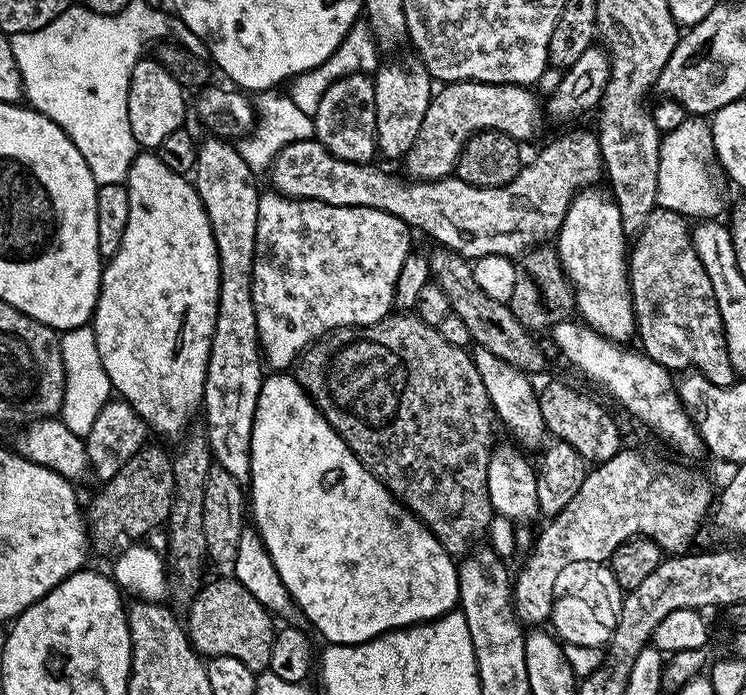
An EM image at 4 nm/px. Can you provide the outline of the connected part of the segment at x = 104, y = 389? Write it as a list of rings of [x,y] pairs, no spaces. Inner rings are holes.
[[[92,327],[67,329],[60,336],[60,349],[64,363],[64,401],[58,419],[70,426],[74,434],[87,438],[90,426],[94,426],[94,418],[98,418],[98,410],[108,403],[114,389],[102,366],[102,358],[98,358],[98,342]]]

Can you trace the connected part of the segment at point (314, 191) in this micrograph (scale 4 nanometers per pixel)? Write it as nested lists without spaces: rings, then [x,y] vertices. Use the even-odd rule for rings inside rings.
[[[576,132],[573,136],[562,136],[558,140],[552,140],[540,153],[536,156],[536,161],[532,165],[521,167],[520,173],[508,184],[503,184],[501,188],[479,188],[478,186],[470,186],[466,182],[459,180],[454,174],[446,176],[442,180],[418,180],[409,182],[407,179],[399,180],[396,176],[391,176],[388,172],[383,172],[380,168],[372,168],[371,163],[356,163],[354,161],[344,161],[342,158],[335,157],[330,150],[326,149],[315,138],[309,140],[292,142],[286,146],[272,160],[270,165],[270,173],[272,172],[271,187],[277,192],[281,192],[284,196],[289,196],[295,200],[317,200],[318,202],[326,202],[330,206],[338,206],[339,208],[373,208],[374,210],[382,210],[386,214],[394,214],[394,218],[398,218],[403,224],[407,224],[409,229],[425,232],[428,236],[433,236],[435,242],[441,248],[449,248],[451,252],[456,252],[460,256],[467,258],[469,261],[476,261],[486,255],[500,255],[509,258],[519,257],[530,248],[543,245],[545,242],[551,241],[557,235],[564,221],[564,215],[568,213],[568,207],[572,205],[572,200],[582,188],[586,188],[597,183],[596,180],[602,176],[602,161],[600,158],[600,141],[595,135],[592,136],[588,132]]]

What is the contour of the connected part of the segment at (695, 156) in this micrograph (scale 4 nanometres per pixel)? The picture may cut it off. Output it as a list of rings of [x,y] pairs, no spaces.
[[[688,116],[678,128],[661,137],[657,207],[674,210],[690,220],[717,219],[724,206],[720,188],[710,172],[711,127],[703,117]]]

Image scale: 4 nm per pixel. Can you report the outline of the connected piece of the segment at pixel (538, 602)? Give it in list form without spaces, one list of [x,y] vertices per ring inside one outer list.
[[[621,450],[609,460],[601,460],[587,473],[585,481],[578,489],[578,494],[565,509],[544,525],[535,537],[535,543],[527,553],[528,561],[524,569],[514,576],[514,607],[516,617],[525,626],[540,626],[551,617],[554,602],[554,586],[558,574],[570,566],[570,562],[611,561],[614,550],[635,536],[650,538],[664,554],[684,554],[693,547],[692,539],[700,527],[705,527],[714,504],[714,492],[704,476],[691,472],[688,468],[675,468],[672,464],[663,464],[660,460],[647,460],[640,452]]]

